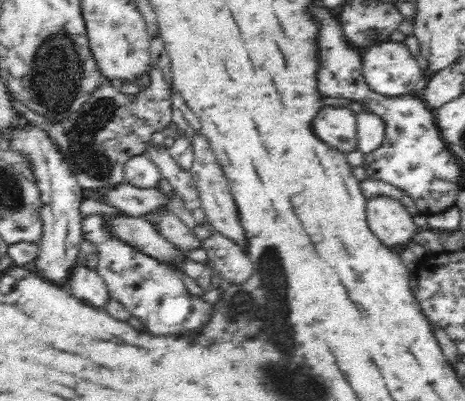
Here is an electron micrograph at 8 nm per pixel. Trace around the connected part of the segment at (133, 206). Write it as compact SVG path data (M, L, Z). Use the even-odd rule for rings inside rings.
M127 182L111 187L85 189L83 198L100 200L132 217L153 213L159 206L167 206L170 202L159 188L137 188Z

